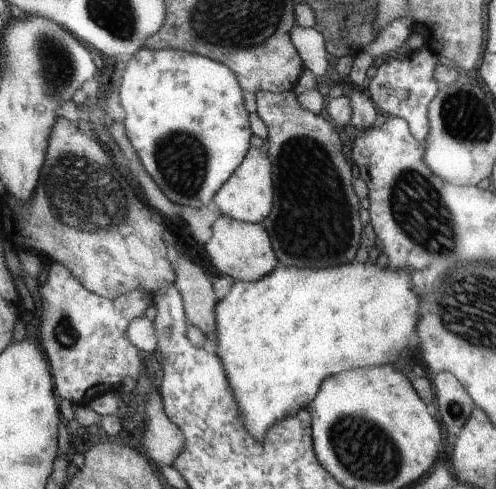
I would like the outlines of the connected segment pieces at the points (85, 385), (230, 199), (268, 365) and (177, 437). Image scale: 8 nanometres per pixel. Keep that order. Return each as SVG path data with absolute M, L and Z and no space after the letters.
M53 261L47 267L49 273L46 282L39 285L42 304L41 346L49 359L51 375L55 382L55 394L68 399L75 405L82 405L98 392L116 390L125 376L137 379L144 373L146 363L142 360L140 349L136 348L127 335L128 325L138 317L144 317L153 298L146 291L132 291L110 300L89 291L72 273L59 262Z
M250 147L234 174L214 195L212 203L219 208L222 215L245 223L255 223L262 221L270 214L273 196L271 162L268 153L265 147Z
M356 261L339 264L330 268L296 268L278 264L276 268L265 277L252 281L236 281L232 284L230 293L215 306L217 324L216 354L222 361L227 374L230 388L233 390L241 415L244 419L246 430L256 439L261 441L267 428L279 420L298 414L299 410L310 406L310 401L318 394L321 382L336 373L355 368L366 368L380 365L393 364L404 348L408 348L408 336L416 330L419 321L419 300L421 296L415 293L410 273L406 269L392 270L390 267L380 268L375 262L365 263Z
M154 387L148 395L147 422L142 440L144 448L148 458L161 467L173 466L175 458L182 452L185 436L166 416L158 389Z

